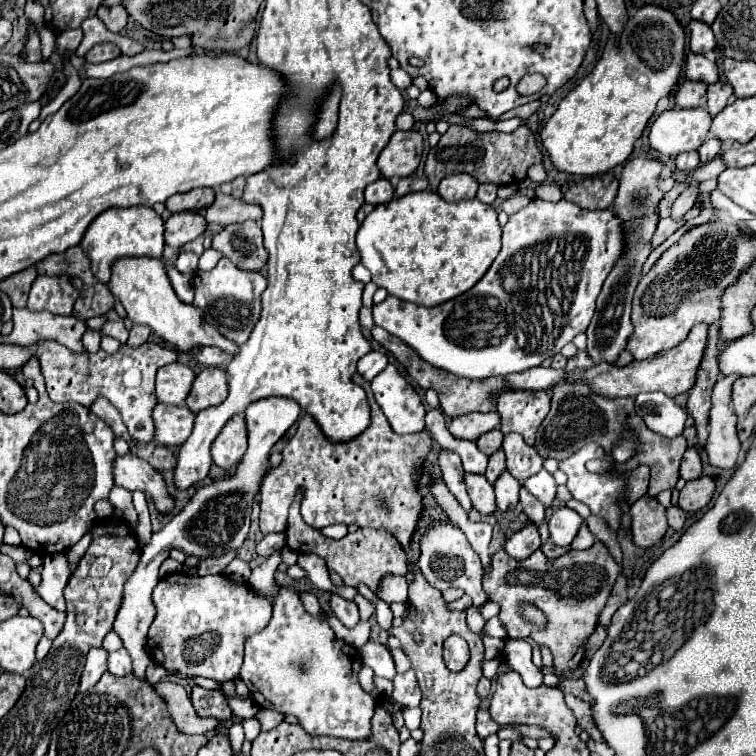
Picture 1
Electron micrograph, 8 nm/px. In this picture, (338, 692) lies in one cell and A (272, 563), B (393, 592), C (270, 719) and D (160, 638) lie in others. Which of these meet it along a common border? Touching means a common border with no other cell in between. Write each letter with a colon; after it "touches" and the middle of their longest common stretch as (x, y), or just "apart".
A: touches (277, 595)
B: apart
C: touches (273, 709)
D: touches (254, 635)

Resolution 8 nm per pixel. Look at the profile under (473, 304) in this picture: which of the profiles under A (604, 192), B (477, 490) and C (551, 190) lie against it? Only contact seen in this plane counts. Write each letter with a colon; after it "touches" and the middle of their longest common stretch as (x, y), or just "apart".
A: touches (584, 207)
B: apart
C: touches (548, 200)

